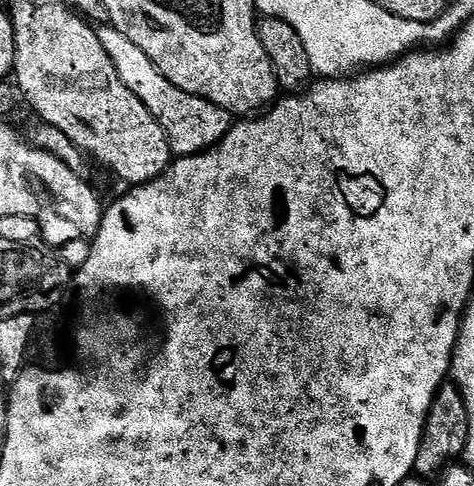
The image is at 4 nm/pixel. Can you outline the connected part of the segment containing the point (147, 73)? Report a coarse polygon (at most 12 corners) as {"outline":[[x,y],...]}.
{"outline":[[109,24],[97,32],[120,80],[164,128],[171,155],[211,150],[232,118],[176,88]]}

